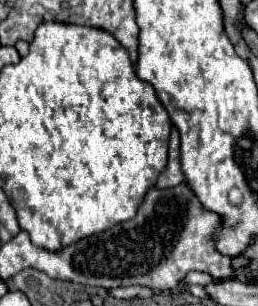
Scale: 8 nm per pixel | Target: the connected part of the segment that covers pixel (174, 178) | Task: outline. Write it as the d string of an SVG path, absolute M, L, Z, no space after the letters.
M172 128L170 146L168 146L168 164L164 172L158 176L156 186L170 188L170 186L178 186L182 180L184 180L184 172L180 168L180 132L178 128Z

